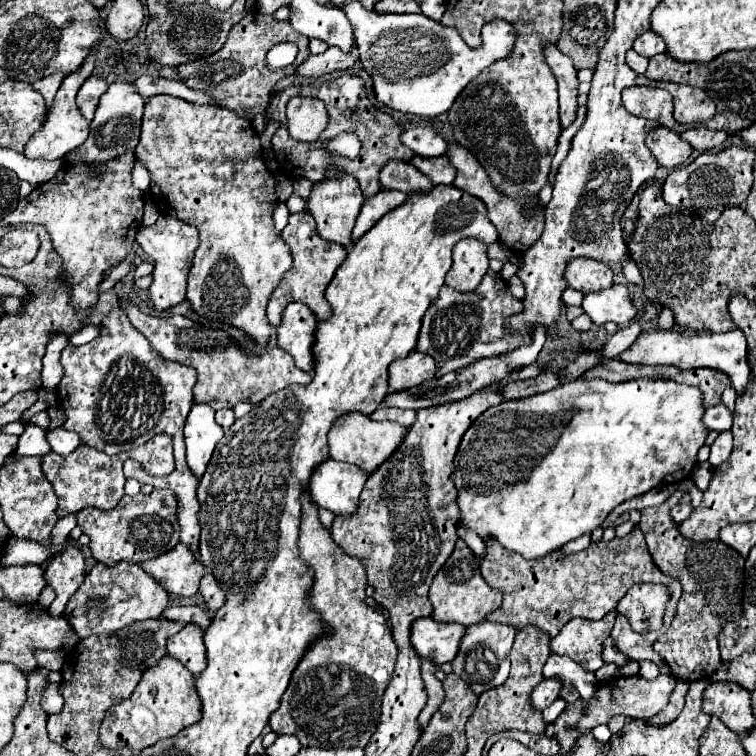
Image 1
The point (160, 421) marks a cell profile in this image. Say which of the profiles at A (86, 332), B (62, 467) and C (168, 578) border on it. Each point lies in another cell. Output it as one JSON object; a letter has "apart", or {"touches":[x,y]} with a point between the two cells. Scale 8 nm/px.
{"A":{"touches":[88,341]},"B":{"touches":[101,451]},"C":{"touches":[189,547]}}

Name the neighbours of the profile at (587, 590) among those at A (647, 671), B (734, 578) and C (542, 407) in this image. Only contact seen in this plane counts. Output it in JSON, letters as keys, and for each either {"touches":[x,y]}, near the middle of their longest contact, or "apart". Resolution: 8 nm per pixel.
{"A":{"touches":[652,662]},"B":{"touches":[676,603]},"C":{"touches":[520,553]}}

